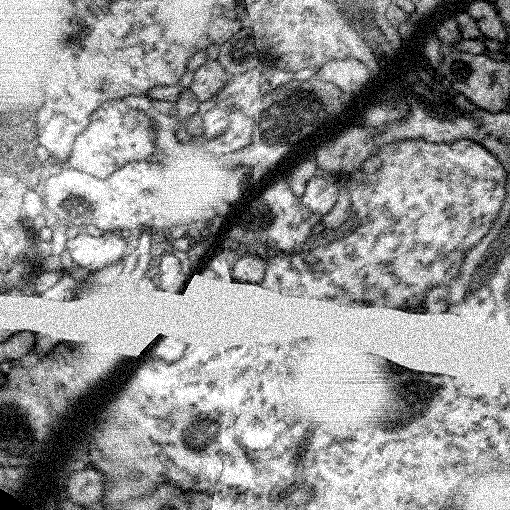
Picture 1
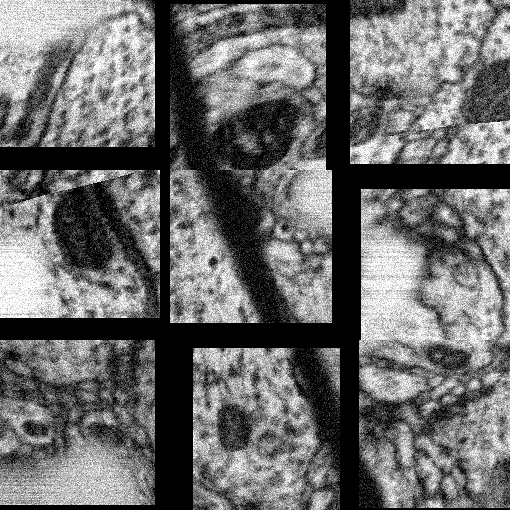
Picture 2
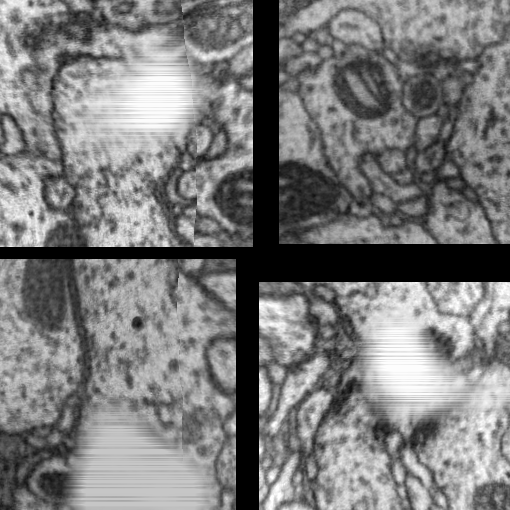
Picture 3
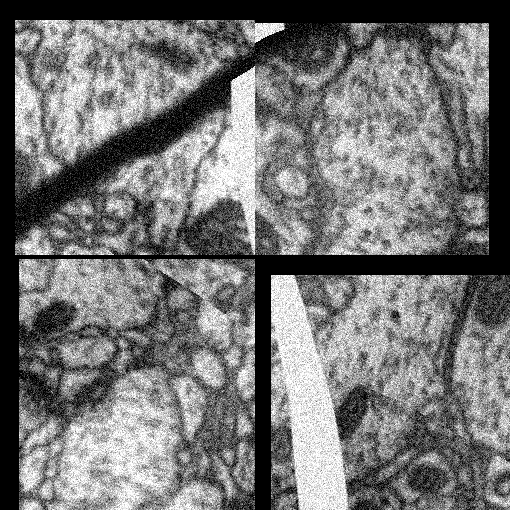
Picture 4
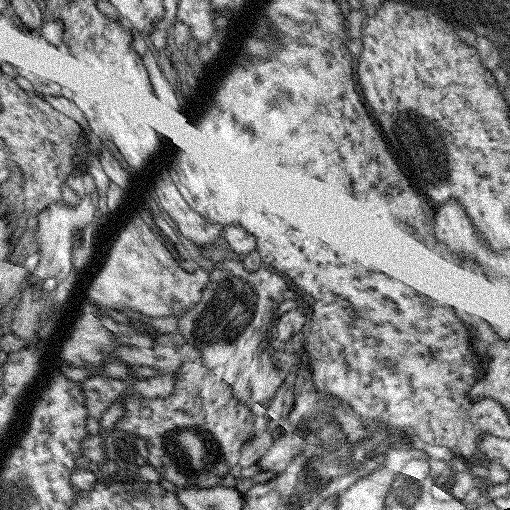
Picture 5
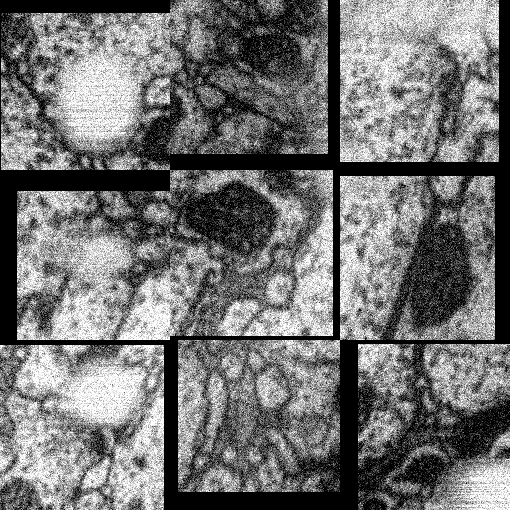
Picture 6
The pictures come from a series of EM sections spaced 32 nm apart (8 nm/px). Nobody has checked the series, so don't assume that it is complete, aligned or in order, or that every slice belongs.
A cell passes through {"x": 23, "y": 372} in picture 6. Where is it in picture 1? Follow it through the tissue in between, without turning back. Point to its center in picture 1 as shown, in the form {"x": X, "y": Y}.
{"x": 115, "y": 17}

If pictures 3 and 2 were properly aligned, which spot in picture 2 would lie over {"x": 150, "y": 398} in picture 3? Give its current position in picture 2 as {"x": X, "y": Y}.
{"x": 237, "y": 369}

